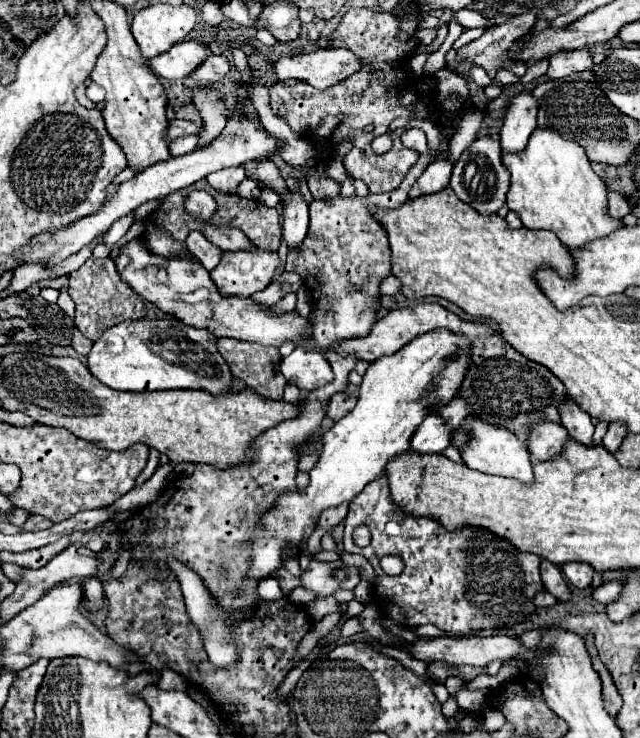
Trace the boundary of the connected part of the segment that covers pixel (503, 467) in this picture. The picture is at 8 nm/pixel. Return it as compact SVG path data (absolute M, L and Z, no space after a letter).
M473 423L471 425L471 443L467 443L467 447L463 447L461 457L469 469L489 473L489 475L519 479L527 485L535 483L531 453L527 449L527 445L519 443L519 439L515 439L515 435L511 435L511 431L503 431L501 427L491 427L489 423Z

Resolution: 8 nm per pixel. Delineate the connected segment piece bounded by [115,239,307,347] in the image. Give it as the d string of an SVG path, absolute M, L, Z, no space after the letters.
M133 239L121 247L121 255L115 259L115 265L121 279L143 299L161 311L175 315L187 325L209 329L217 337L235 337L279 347L289 339L297 343L301 329L307 327L307 319L299 317L295 311L291 311L291 315L271 315L269 307L259 307L251 299L223 297L201 263L191 263L189 259L169 259L163 265L163 259L151 255L151 251L147 251L139 239Z

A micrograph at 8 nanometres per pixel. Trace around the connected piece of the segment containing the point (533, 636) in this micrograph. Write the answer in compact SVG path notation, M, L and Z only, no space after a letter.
M533 629L533 630L527 631L522 635L520 635L520 638L518 637L521 643L523 643L523 645L525 645L525 647L529 649L535 648L535 646L539 644L541 638L542 638L541 629Z

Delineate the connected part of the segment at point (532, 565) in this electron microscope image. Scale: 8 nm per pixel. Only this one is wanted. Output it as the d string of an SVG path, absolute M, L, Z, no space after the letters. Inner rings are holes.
M385 473L365 485L351 501L349 515L345 517L343 551L359 553L373 565L373 597L387 619L411 629L431 623L453 637L471 635L473 631L483 629L511 627L531 619L535 615L533 597L543 589L539 555L521 553L507 539L497 537L483 527L467 525L447 531L437 519L413 517L399 511L399 505L391 499ZM387 521L397 521L401 525L397 537L385 533ZM359 525L367 525L371 531L371 543L367 547L357 547L353 541L353 531ZM383 555L401 557L405 563L403 573L397 577L383 573L379 567Z

